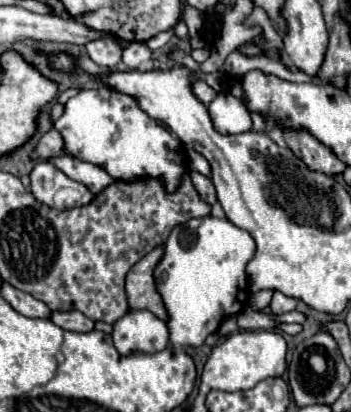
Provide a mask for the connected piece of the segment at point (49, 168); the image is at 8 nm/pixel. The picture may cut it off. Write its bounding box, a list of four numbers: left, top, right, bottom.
[31,161,93,207]

